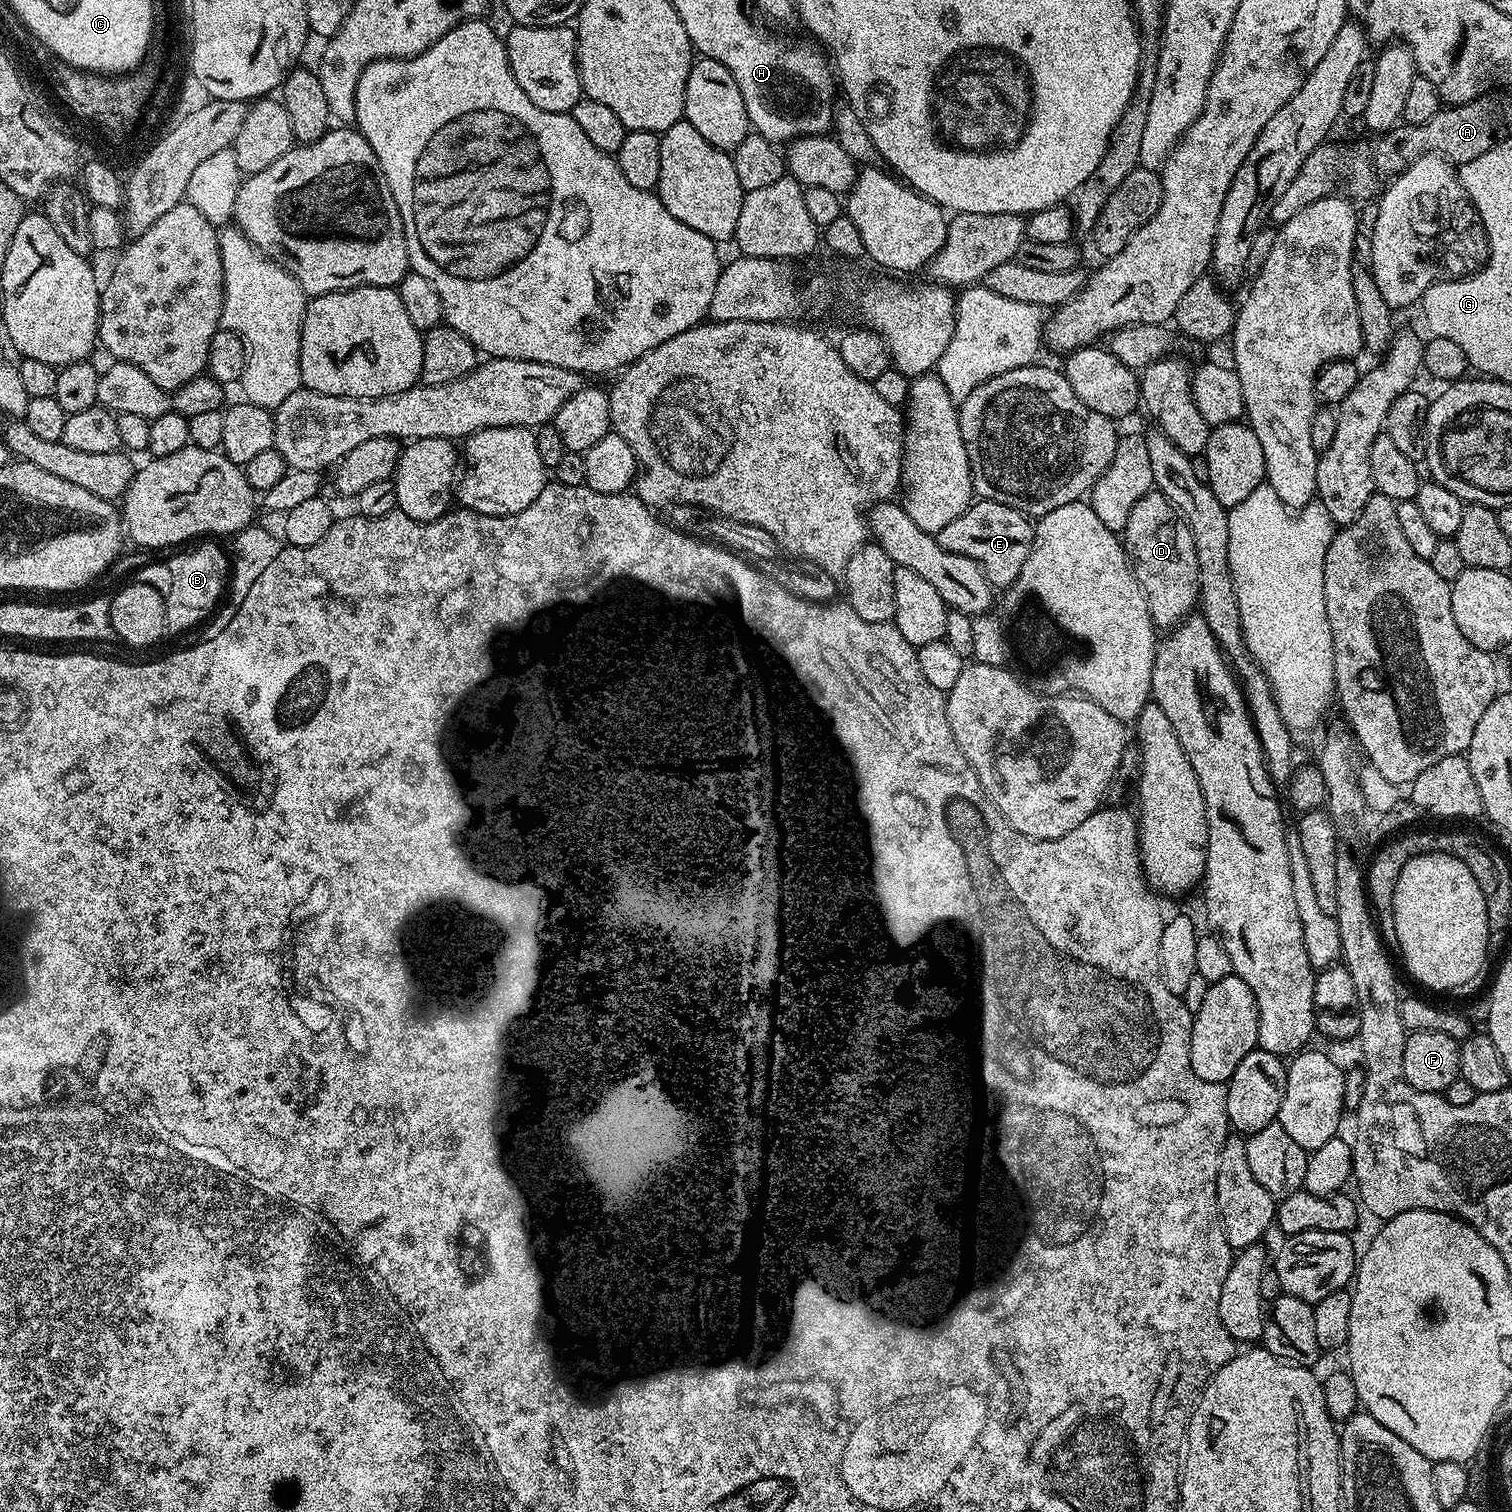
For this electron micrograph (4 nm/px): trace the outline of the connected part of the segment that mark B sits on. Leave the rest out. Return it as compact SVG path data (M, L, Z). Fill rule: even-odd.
M200 542L189 552L180 552L167 561L170 574L174 574L174 582L170 586L170 594L164 601L166 610L167 631L184 632L187 628L203 625L216 612L226 592L226 581L230 573L230 556L219 548L216 542Z

